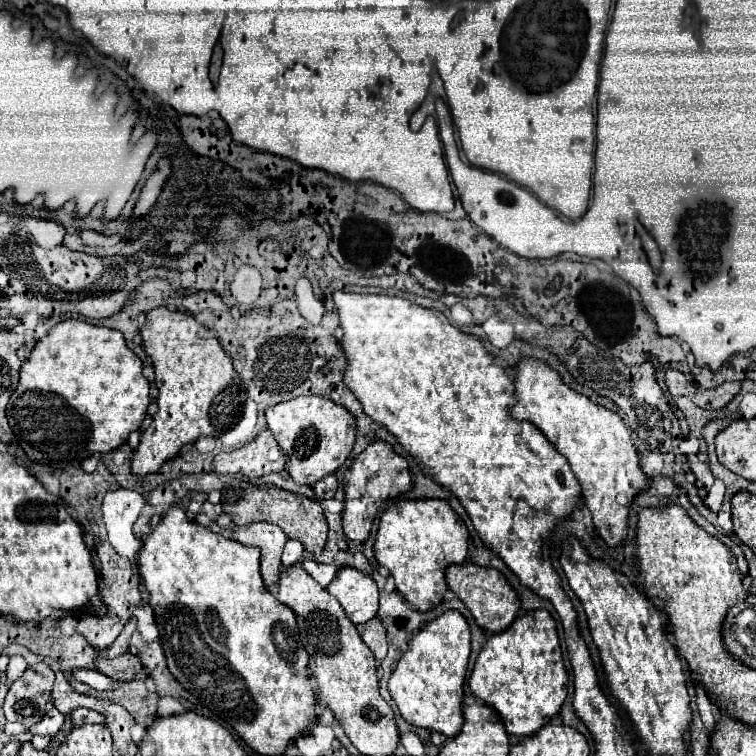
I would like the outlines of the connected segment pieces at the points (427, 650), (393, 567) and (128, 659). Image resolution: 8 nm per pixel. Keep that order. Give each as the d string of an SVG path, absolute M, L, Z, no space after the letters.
M445 611L441 617L425 625L409 643L409 649L399 659L391 679L389 693L401 717L429 731L439 731L447 737L457 735L463 723L463 681L471 653L469 625L459 611Z
M421 499L421 501L397 501L391 505L379 521L375 559L385 565L395 579L397 591L417 611L425 613L443 601L447 591L445 569L453 563L463 563L469 547L467 525L451 509L445 499Z
M125 653L117 659L111 659L111 661L109 659L97 659L95 667L97 667L97 671L101 671L101 673L105 673L117 681L133 681L133 679L141 677L145 671L139 657L133 653Z

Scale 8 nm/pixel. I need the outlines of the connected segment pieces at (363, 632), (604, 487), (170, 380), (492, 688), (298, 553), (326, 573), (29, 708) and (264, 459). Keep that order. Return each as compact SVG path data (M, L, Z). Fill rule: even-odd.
M373 617L371 621L357 625L357 631L359 631L361 639L365 641L365 645L381 661L387 655L387 633L385 633L385 627L381 625L381 619Z
M521 357L515 365L515 399L517 399L517 403L509 409L509 413L519 421L529 421L537 429L541 429L541 433L569 461L571 471L575 473L575 477L581 483L583 503L587 505L587 509L593 515L597 533L605 539L607 545L611 545L611 547L619 545L627 535L627 513L629 513L631 499L649 485L647 475L639 467L637 449L633 447L629 431L623 425L623 419L615 411L609 411L609 409L593 403L589 397L571 389L553 367L549 367L547 363L543 363L539 359L533 359L533 357Z
M157 307L147 313L141 339L153 361L155 383L159 387L159 411L153 423L143 431L131 461L133 473L143 477L155 473L167 459L173 459L181 445L195 443L201 435L221 437L227 429L235 427L243 413L243 401L241 379L231 357L223 351L215 333L197 323L193 315Z
M545 609L525 613L509 629L493 635L469 679L471 691L501 715L507 733L519 737L533 735L559 713L567 697L567 683L569 675L563 665L557 627Z
M287 539L287 545L285 545L285 551L283 551L283 557L281 557L281 563L283 567L293 567L297 565L301 559L303 559L303 545L299 541L293 541L293 539Z
M305 557L305 559L301 561L301 565L303 565L303 569L305 569L321 587L327 587L327 585L335 579L335 575L337 575L337 569L335 569L333 565L321 565L321 563L317 563L317 561L309 559L309 557Z
M37 663L27 667L25 673L9 687L3 703L7 721L17 721L23 727L31 727L45 715L45 703L51 695L55 673L49 665Z
M263 429L251 443L241 449L219 453L213 461L217 473L241 473L249 479L259 479L269 473L285 469L281 445L273 439L269 429Z

